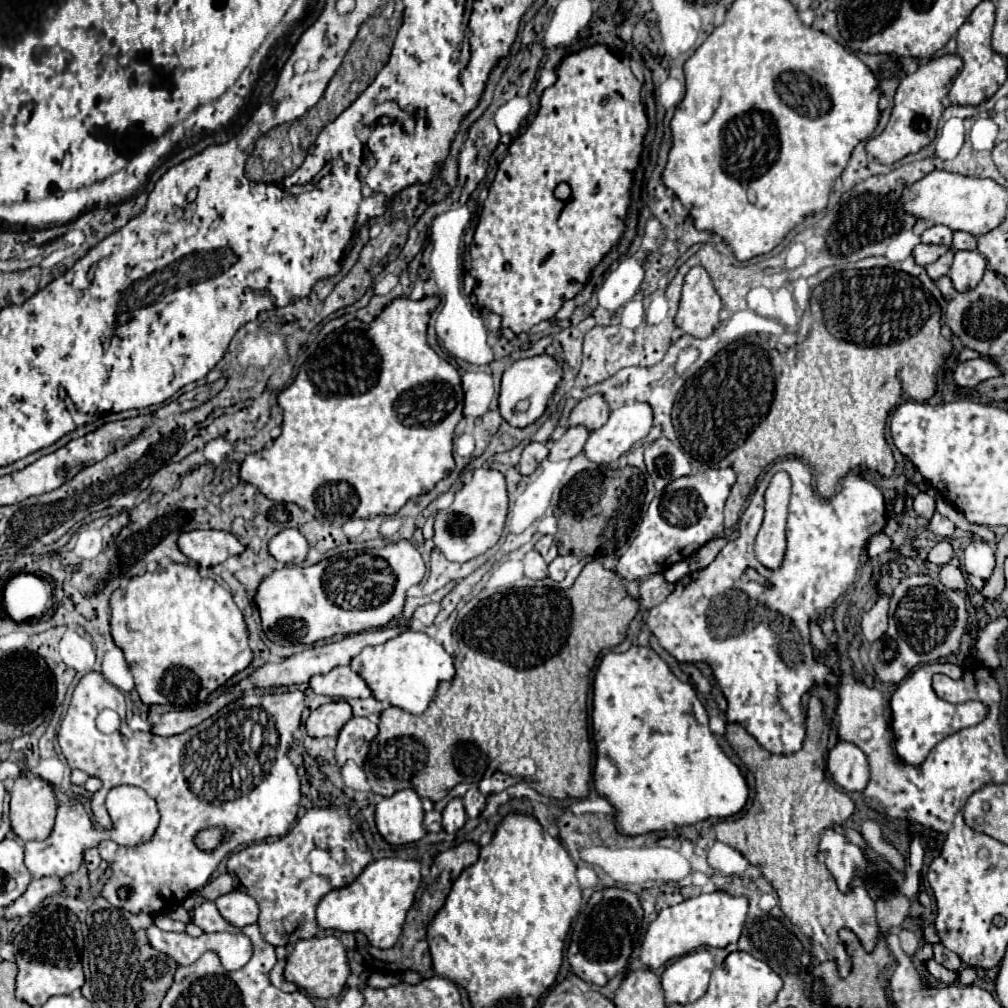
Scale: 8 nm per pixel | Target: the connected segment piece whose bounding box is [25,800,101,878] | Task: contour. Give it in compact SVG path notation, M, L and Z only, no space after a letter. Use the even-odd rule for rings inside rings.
M71 800L69 804L59 802L55 826L53 826L53 832L49 834L49 838L31 840L25 844L25 866L33 878L45 878L45 876L61 878L61 876L75 872L81 866L83 852L87 848L97 846L99 842L101 842L101 832L97 828L93 828L91 818L85 812L85 808L75 800Z

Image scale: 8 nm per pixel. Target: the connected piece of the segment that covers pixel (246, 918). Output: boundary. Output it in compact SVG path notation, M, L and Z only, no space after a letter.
M237 890L219 896L215 900L215 906L221 912L221 916L235 928L245 928L249 924L255 924L259 918L257 902L251 896Z

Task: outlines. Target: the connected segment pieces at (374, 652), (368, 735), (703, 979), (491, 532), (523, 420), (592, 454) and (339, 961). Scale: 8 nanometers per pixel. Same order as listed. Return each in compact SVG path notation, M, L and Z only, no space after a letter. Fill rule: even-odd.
M407 630L403 632L401 636L397 638L391 638L387 640L385 644L381 646L365 646L353 660L351 660L351 668L361 674L365 678L365 682L369 684L373 696L381 702L389 702L391 706L397 706L397 708L403 708L411 714L421 714L427 710L427 706L433 702L435 698L435 692L437 692L437 686L439 682L443 680L453 680L455 676L455 668L453 668L453 656L445 652L445 648L435 642L433 638L429 638L425 632L415 632L415 630Z
M351 718L339 732L339 744L335 750L337 762L343 764L345 760L353 760L361 766L367 756L369 742L375 738L375 734L377 724L367 718Z
M700 948L671 962L661 976L665 1002L691 1004L701 998L707 992L713 962L717 964L711 948Z
M477 468L473 478L455 494L455 500L449 508L441 510L435 516L435 546L451 562L467 562L489 548L493 548L503 532L507 516L507 488L501 472L491 468Z
M533 356L533 358L525 358L525 360L513 362L503 372L503 380L501 380L499 412L501 412L503 420L509 422L515 428L525 428L525 426L533 424L545 412L547 402L553 396L555 388L559 386L561 378L563 378L563 370L557 364L557 360L551 358L551 356ZM521 400L529 400L529 410L525 410L525 412L517 410L517 402L521 402Z
M627 404L611 412L609 420L591 432L583 454L597 464L611 464L651 430L649 404Z
M321 936L309 940L297 940L293 952L287 956L285 966L285 980L297 984L299 988L307 990L313 998L331 998L339 996L345 988L345 980L349 976L349 962L345 946L339 942L337 936Z

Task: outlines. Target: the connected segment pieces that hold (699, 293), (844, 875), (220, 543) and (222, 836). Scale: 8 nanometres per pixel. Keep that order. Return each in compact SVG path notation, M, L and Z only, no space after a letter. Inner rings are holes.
M703 266L687 272L675 324L695 338L707 338L721 324L721 298Z
M825 830L819 850L825 854L825 864L837 880L839 890L847 892L851 878L859 872L861 866L865 866L863 852L857 846L849 844L845 836L833 830Z
M193 530L181 534L181 540L177 542L181 552L203 568L217 566L229 556L239 556L245 550L245 546L231 532L223 530Z
M205 828L201 832L195 834L195 844L199 850L203 852L213 852L215 848L219 848L225 840L227 840L227 832L225 828Z

